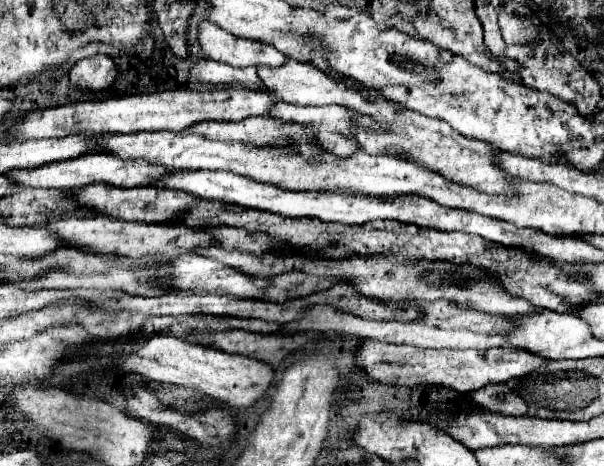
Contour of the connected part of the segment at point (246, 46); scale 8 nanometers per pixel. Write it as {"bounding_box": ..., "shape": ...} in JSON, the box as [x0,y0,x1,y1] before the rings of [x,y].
{"bounding_box":[199,20,287,68],"shape":[[[207,20],[199,24],[199,48],[205,60],[225,62],[237,68],[259,64],[281,66],[287,60],[287,56],[275,50],[275,46],[269,46],[259,40],[237,38]]]}

